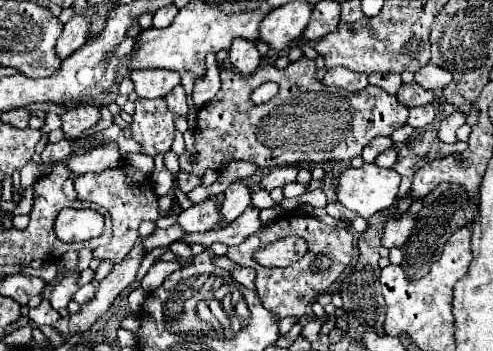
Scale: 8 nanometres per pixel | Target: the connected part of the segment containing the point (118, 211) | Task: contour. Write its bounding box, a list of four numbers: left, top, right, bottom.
[75,164,161,264]

